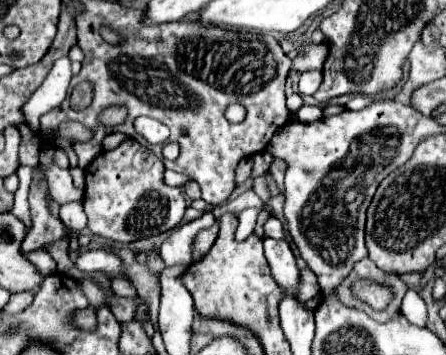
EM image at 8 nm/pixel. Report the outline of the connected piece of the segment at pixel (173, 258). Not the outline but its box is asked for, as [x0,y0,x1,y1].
[161,210,215,266]

